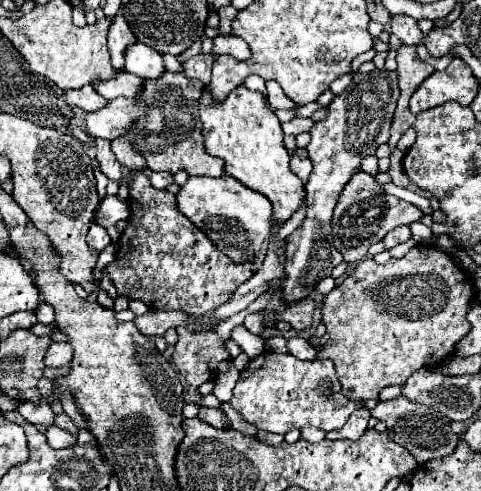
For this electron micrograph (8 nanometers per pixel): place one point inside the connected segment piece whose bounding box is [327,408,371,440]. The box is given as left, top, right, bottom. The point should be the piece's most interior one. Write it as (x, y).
(353, 430)

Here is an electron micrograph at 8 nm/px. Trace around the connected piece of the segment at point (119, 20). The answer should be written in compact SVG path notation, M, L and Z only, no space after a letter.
M119 10L119 14L115 16L115 22L111 24L109 30L109 54L111 54L111 66L115 70L125 70L125 50L135 44L135 36L131 34L131 28L127 26L123 14L123 10Z

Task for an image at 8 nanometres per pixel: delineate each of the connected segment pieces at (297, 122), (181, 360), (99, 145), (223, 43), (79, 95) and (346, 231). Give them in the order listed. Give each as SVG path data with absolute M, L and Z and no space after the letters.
M293 118L293 120L281 124L283 132L285 134L293 134L293 136L297 136L301 132L309 132L311 126L313 126L313 120L311 118Z
M179 326L177 334L179 340L175 344L173 364L195 388L213 380L223 360L231 360L225 348L229 338L219 338L215 330L189 330L187 326Z
M97 138L95 140L95 148L97 148L97 162L103 170L103 174L109 178L109 180L121 180L123 178L123 172L121 172L121 164L117 162L115 154L111 152L111 146L107 140L101 140Z
M217 36L211 48L211 54L221 56L221 54L231 54L237 60L249 60L251 50L247 46L247 42L239 36Z
M87 84L79 90L73 90L73 92L67 90L65 100L73 106L79 106L85 112L95 112L95 110L101 110L107 106L107 100L103 96L95 94L95 90L91 90L91 84Z
M359 172L351 182L345 186L339 206L335 208L335 218L333 218L333 240L337 250L343 254L345 262L361 262L367 256L367 250L371 244L381 242L387 232L391 232L397 226L409 226L413 222L419 222L423 218L423 210L417 206L399 200L383 190L383 186L369 174Z

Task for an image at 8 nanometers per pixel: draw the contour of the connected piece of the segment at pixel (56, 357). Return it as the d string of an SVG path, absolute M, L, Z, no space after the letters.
M53 342L51 348L47 350L47 356L45 356L45 364L47 367L61 367L68 364L73 356L72 347L65 342Z

